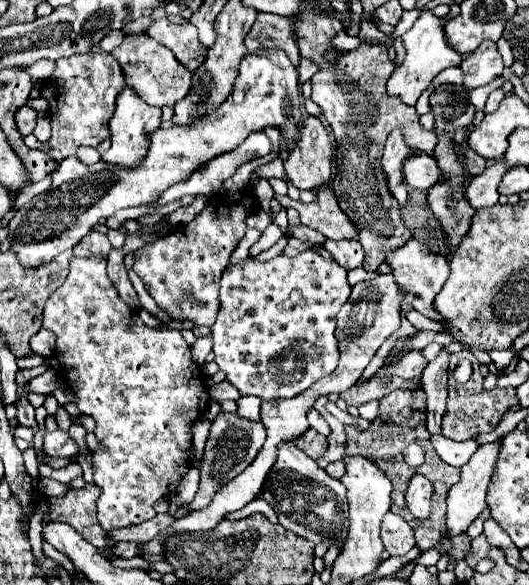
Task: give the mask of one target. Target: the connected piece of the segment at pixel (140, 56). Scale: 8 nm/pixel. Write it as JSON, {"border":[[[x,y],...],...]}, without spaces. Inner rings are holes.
{"border":[[[147,34],[125,36],[123,44],[113,50],[113,56],[117,58],[117,62],[123,68],[125,82],[129,82],[129,86],[133,86],[137,90],[137,94],[141,94],[141,98],[145,102],[149,102],[151,106],[173,108],[191,90],[193,72],[189,68],[185,68],[169,48],[161,46],[157,40],[149,38]]]}

